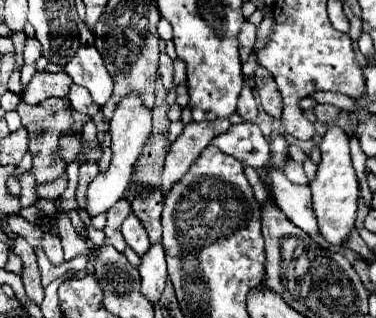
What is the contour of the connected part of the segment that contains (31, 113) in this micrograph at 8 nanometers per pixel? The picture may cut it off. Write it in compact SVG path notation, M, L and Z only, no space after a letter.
M46 99L42 103L38 103L38 105L28 105L28 103L20 101L16 111L18 111L20 119L22 119L22 125L30 133L30 149L32 149L32 155L34 155L32 173L36 175L38 185L46 183L46 181L54 181L56 177L60 177L66 171L64 161L56 161L52 155L54 155L54 149L58 147L60 135L72 131L72 111L70 111L68 101L66 99Z

